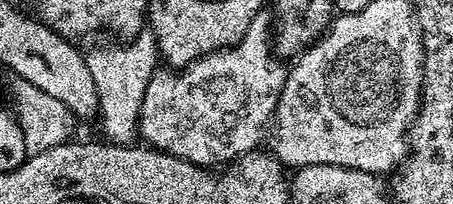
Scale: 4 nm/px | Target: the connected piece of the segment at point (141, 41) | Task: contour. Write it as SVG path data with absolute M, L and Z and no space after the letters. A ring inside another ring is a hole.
M143 29L133 40L121 41L116 45L118 47L97 47L85 55L85 60L99 93L99 124L105 134L102 136L108 142L129 145L139 135L143 97L154 71L158 70L159 52L157 39L148 29Z

